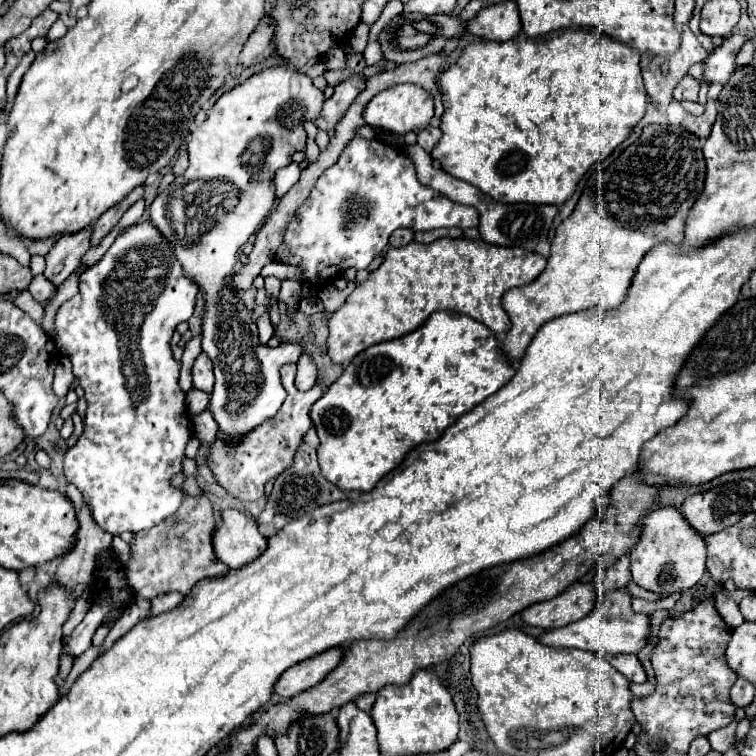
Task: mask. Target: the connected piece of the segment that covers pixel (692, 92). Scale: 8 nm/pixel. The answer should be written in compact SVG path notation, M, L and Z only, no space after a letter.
M684 76L676 88L674 88L674 100L690 100L690 102L696 102L698 100L698 90L700 90L700 82L694 80L692 76Z

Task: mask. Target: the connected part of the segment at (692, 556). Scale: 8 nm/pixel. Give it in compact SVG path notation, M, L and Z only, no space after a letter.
M666 506L644 516L640 522L640 540L630 548L630 574L638 586L666 598L674 592L686 592L694 588L704 572L706 544L688 526L688 522L680 518L680 512L676 508Z

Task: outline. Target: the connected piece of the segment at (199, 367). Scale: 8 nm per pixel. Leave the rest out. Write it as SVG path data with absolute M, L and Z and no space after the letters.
M202 352L194 366L192 366L192 380L194 380L194 388L204 390L204 392L212 392L214 388L214 374L212 374L212 360Z

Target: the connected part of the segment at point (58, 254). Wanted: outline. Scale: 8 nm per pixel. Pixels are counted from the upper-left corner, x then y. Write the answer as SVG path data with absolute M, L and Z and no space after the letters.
M88 230L76 232L72 236L62 236L54 248L46 254L46 270L44 278L50 280L56 288L78 268L80 258L88 250Z

